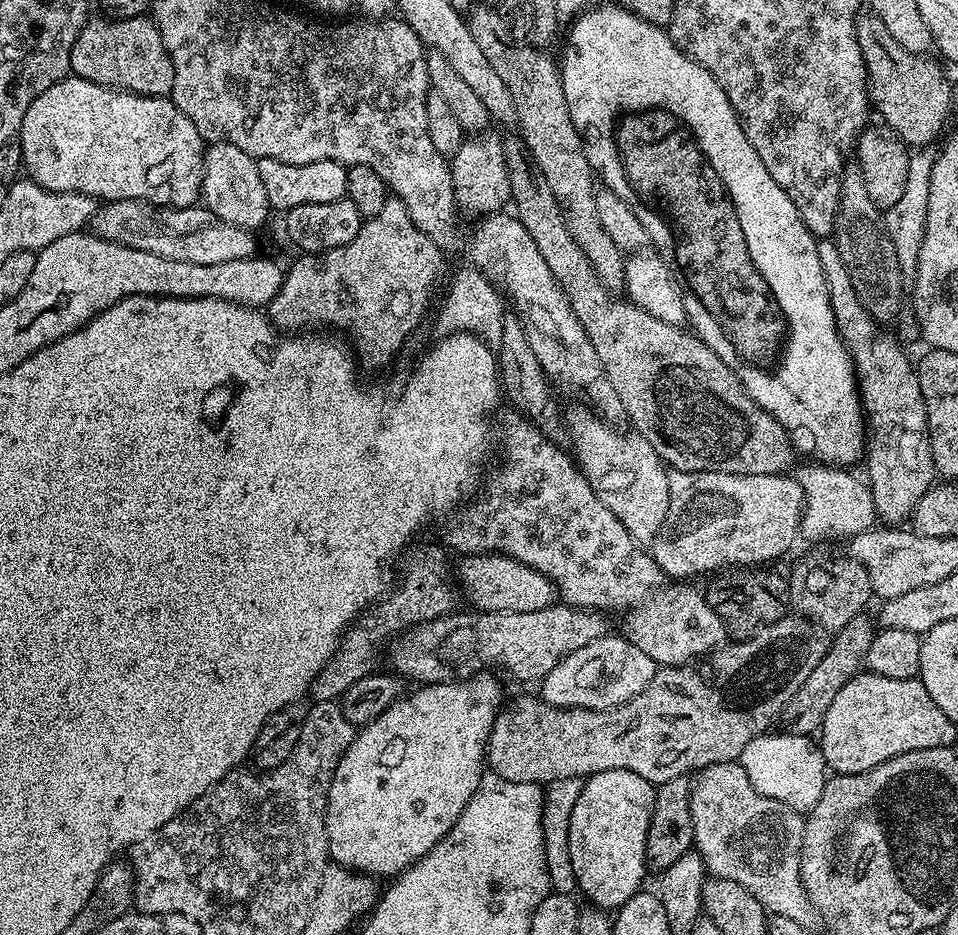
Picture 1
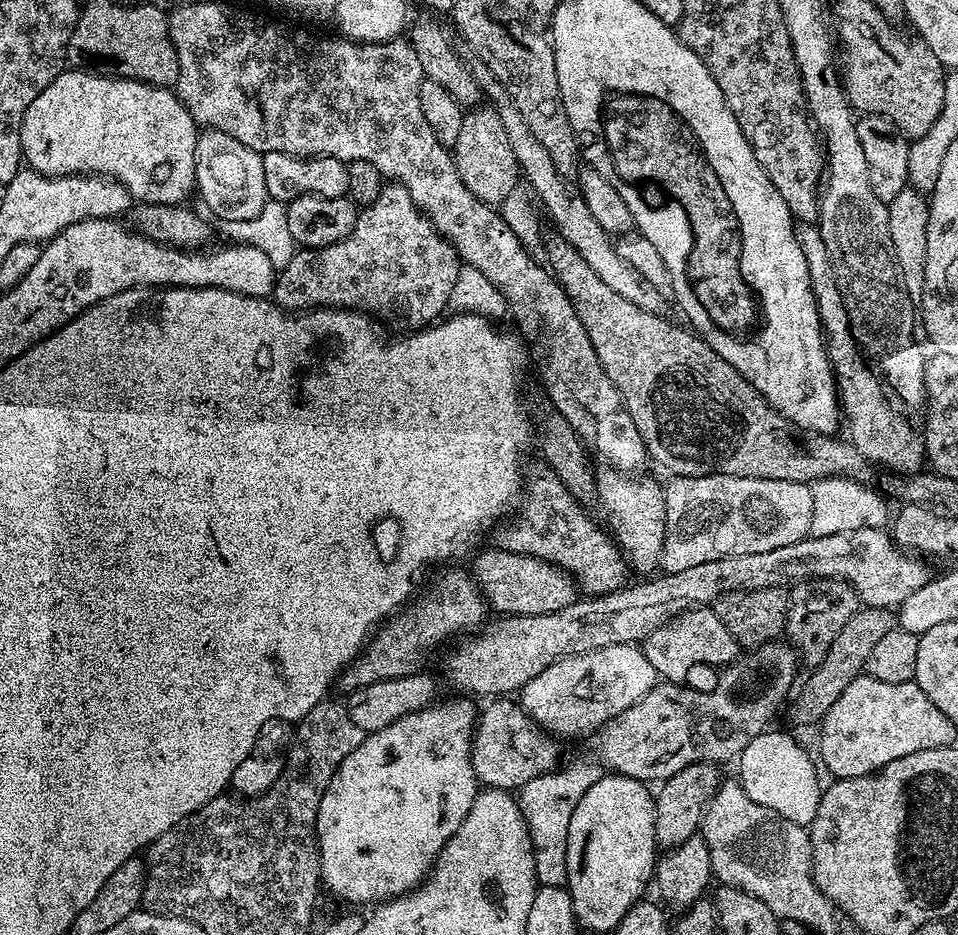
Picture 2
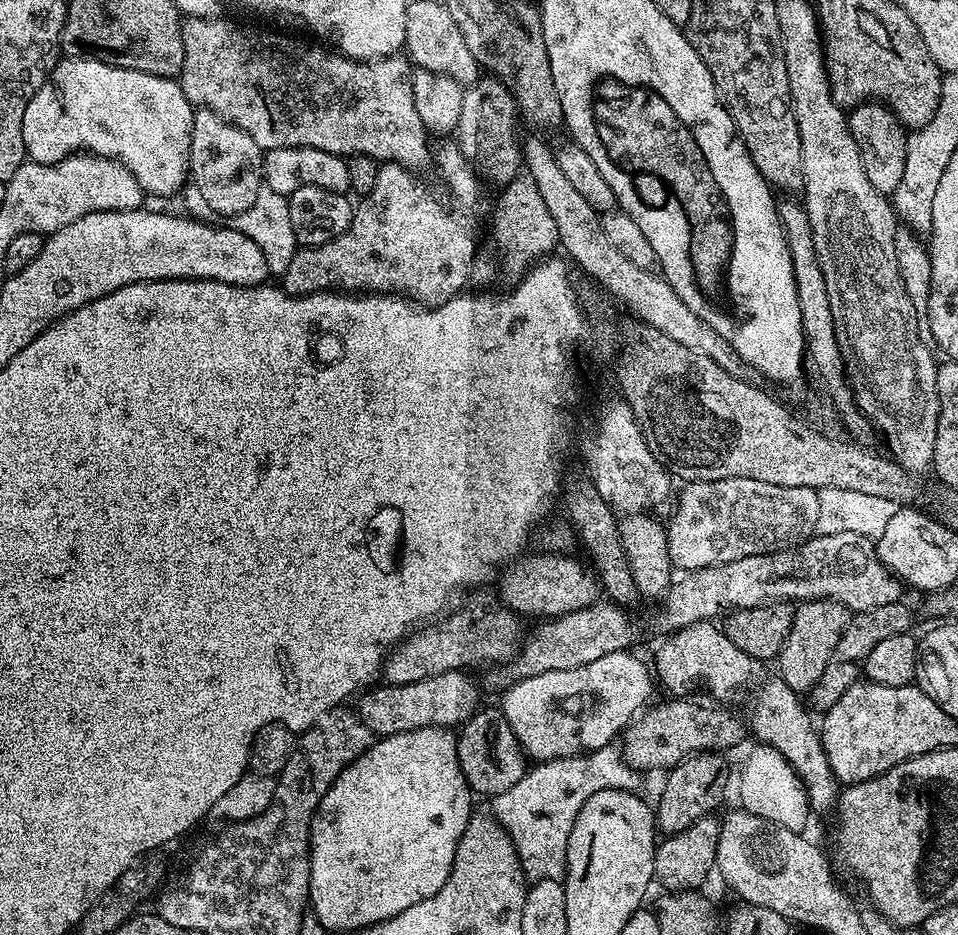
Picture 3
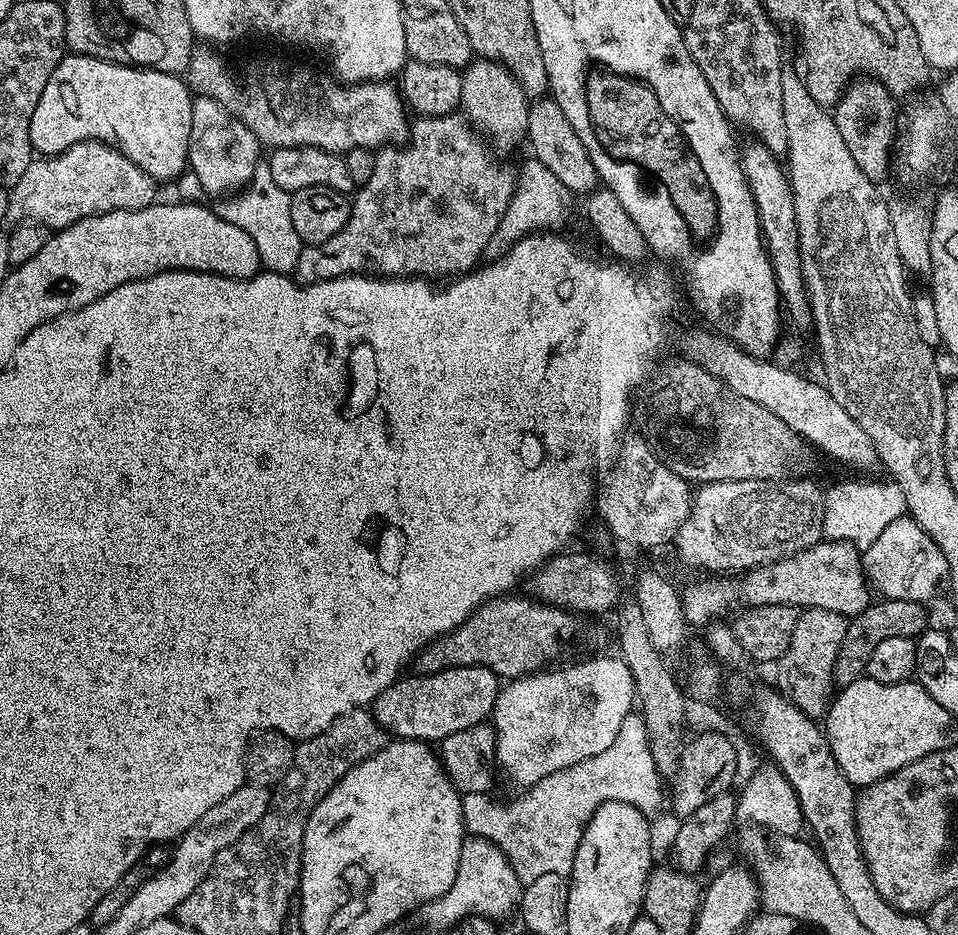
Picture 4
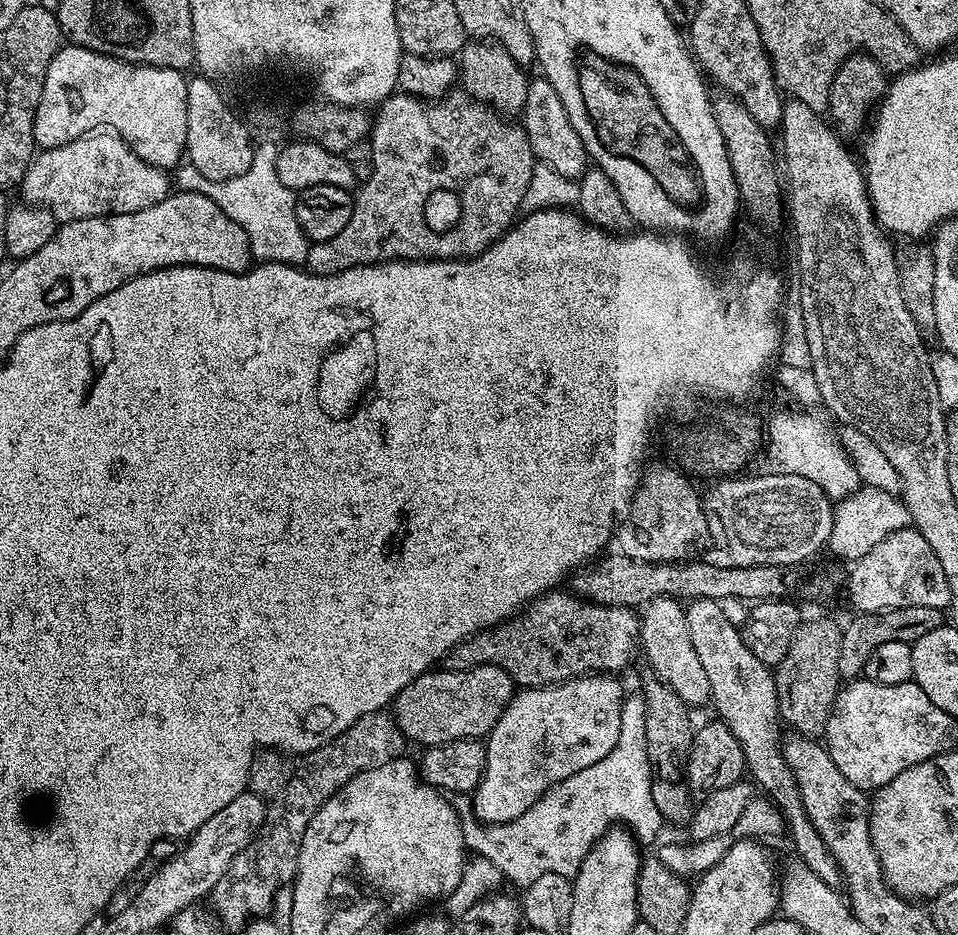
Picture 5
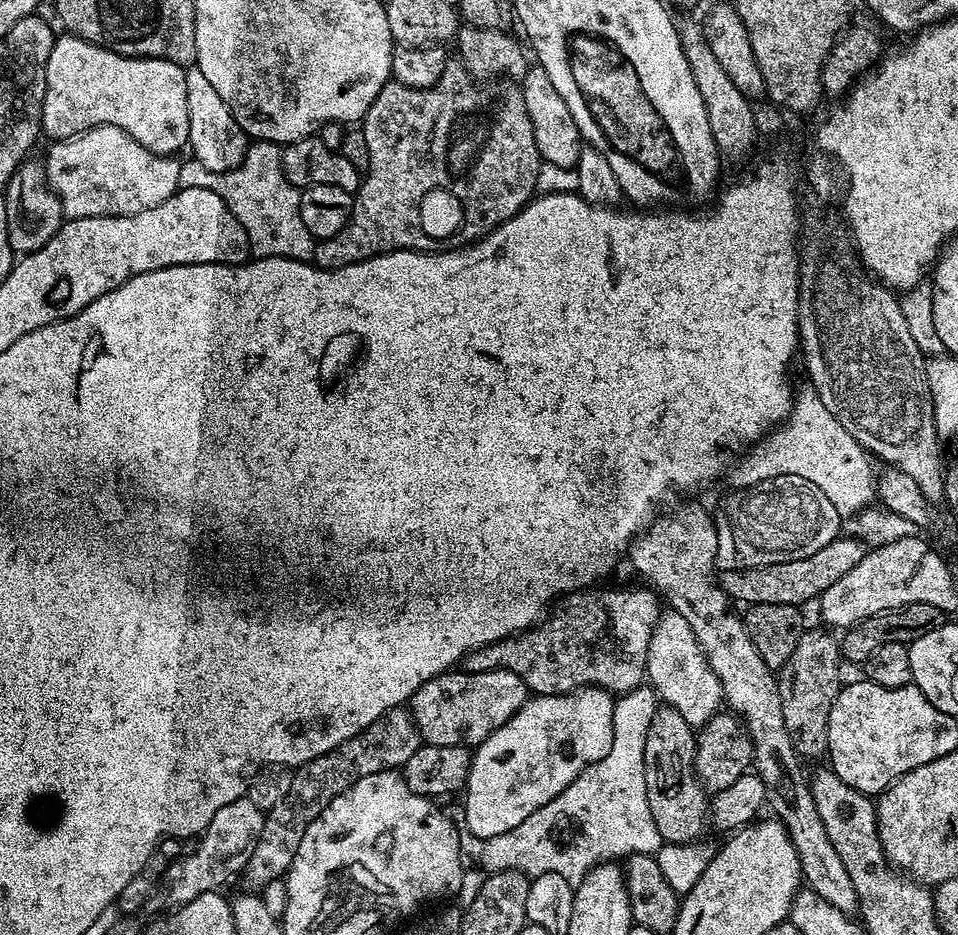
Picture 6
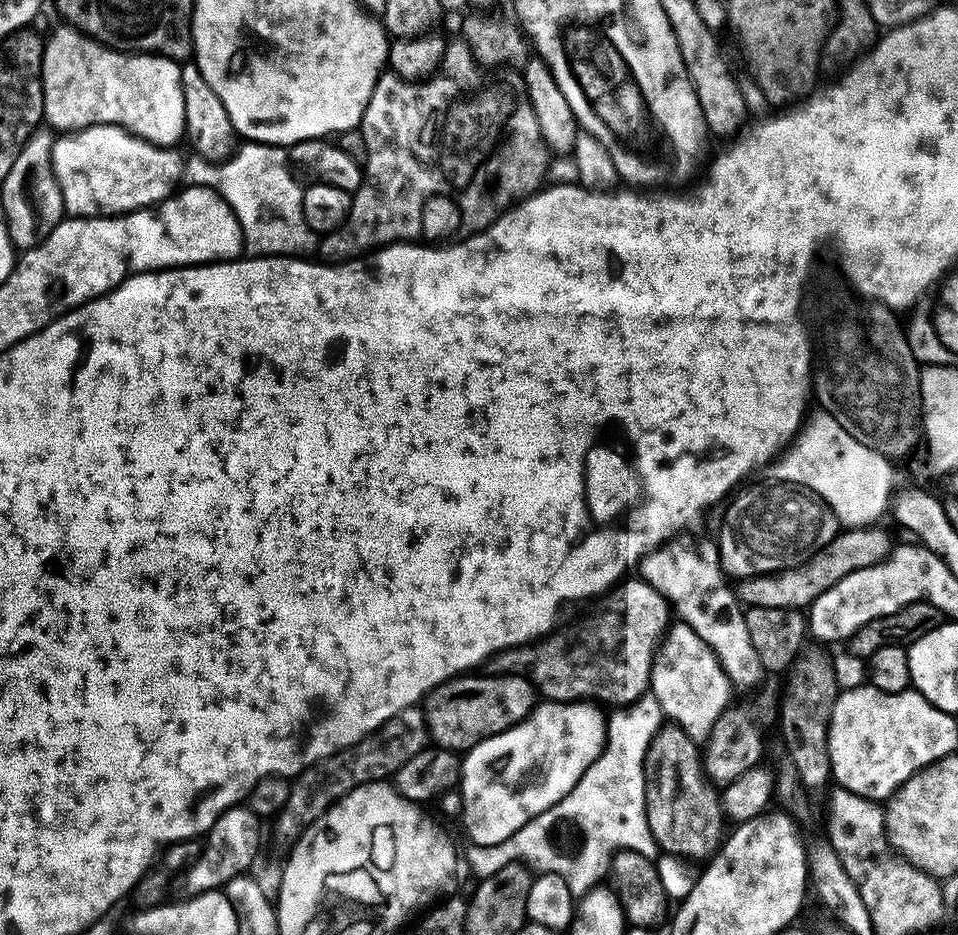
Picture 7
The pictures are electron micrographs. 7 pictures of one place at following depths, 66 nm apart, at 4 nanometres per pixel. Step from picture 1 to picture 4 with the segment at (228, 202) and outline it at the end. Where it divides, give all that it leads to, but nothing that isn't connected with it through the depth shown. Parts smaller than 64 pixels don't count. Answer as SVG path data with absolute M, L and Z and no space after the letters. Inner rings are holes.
M196 96L192 101L188 168L198 178L200 188L215 198L235 194L252 181L256 165L261 163L262 145L248 127L231 116L219 102L208 96Z

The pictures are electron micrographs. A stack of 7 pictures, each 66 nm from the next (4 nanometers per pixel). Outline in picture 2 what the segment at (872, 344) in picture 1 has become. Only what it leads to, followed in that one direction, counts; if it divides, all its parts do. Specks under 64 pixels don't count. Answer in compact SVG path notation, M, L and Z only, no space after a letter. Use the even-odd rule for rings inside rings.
M812 222L801 223L797 227L796 237L802 246L802 254L806 254L812 293L820 315L824 348L828 351L828 361L832 363L832 374L836 378L836 390L842 405L842 416L846 421L846 428L848 424L847 439L856 447L858 454L862 454L862 458L866 458L868 463L877 469L884 468L880 470L887 470L892 474L915 474L921 471L926 464L924 441L918 435L917 429L915 432L892 409L891 402L884 397L885 385L881 377L866 363L859 344L852 337L853 327L848 319L844 296L840 293L840 287L830 262L830 254L826 254L826 244L822 242L819 227Z

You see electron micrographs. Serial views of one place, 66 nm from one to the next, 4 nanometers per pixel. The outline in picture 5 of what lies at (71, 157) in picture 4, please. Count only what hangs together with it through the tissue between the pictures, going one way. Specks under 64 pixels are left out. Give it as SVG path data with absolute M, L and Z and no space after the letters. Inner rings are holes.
M105 127L95 130L89 130L84 136L74 138L74 142L66 142L57 148L46 148L35 153L31 166L26 170L23 180L18 185L18 192L21 192L23 199L30 204L38 204L42 208L52 209L54 218L58 222L67 222L70 220L85 220L91 216L117 216L118 214L130 214L138 210L146 210L150 206L154 206L158 202L162 202L170 194L170 176L165 169L150 166L150 162L146 162L142 158L138 158L138 154L134 154L134 150L122 139L116 132Z

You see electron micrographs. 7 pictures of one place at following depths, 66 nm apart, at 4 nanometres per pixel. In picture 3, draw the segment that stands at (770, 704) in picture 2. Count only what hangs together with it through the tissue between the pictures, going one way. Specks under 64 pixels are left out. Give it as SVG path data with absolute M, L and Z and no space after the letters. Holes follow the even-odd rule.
M692 698L668 699L672 700L658 705L657 708L649 707L639 719L629 724L623 733L624 760L632 768L637 770L643 770L643 768L671 770L696 752L723 753L724 748L734 747L743 738L744 732L746 736L746 728L742 720L742 725L740 725L739 718L734 713L727 712L724 706L703 708L702 705L688 700Z

